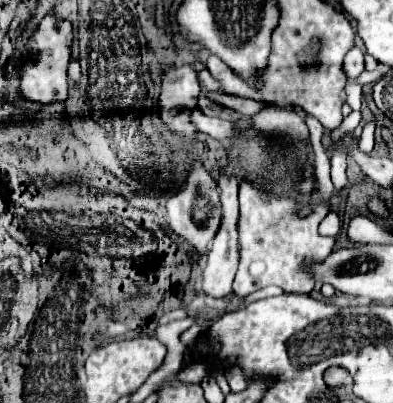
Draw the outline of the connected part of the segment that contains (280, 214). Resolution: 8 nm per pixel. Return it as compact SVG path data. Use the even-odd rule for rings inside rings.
M250 183L240 185L240 219L238 219L238 241L240 241L240 263L234 277L232 293L236 297L246 297L248 293L262 289L266 285L278 285L284 293L308 295L314 289L312 277L300 269L304 259L324 259L332 247L332 237L318 235L318 225L326 217L328 207L322 203L312 203L314 211L306 219L298 219L294 211L302 203L296 203L288 195L266 195L256 191ZM262 261L264 271L254 275L252 263Z

